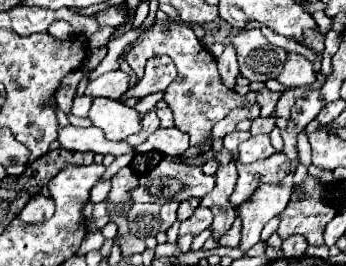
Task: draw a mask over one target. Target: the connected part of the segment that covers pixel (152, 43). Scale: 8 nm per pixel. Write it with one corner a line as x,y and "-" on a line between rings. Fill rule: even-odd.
157,22
145,32
141,42
137,42
133,46
133,50
127,54
127,62
138,80
141,80
144,75
146,61
158,55
167,55
169,58
173,58
173,62
179,70
177,80
173,80
173,84
165,90
163,100
173,110
175,128
189,134
191,146
205,146
205,150
209,150
213,124
217,124
221,118
225,118
231,108
255,104
255,94
253,94
253,101
247,102
245,96
241,96
235,90
229,90
221,84
215,58
211,56
211,52
207,48
201,46
201,42
197,40
197,36
193,34
193,30
189,26

